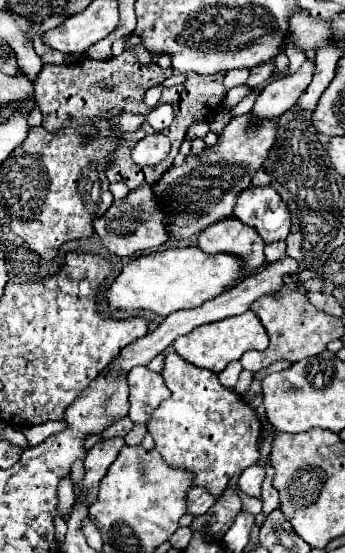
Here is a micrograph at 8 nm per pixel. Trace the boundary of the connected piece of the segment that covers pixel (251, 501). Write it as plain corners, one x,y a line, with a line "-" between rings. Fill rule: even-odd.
237,486
237,493
239,494
239,496
241,496
241,501
242,501
241,511
249,512
254,516
258,515
262,511
261,500
246,495
240,490
238,486

